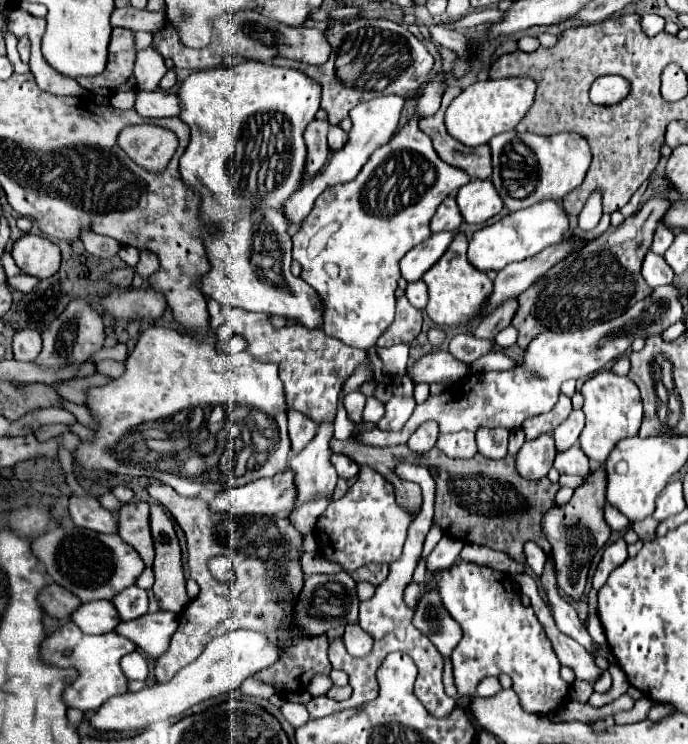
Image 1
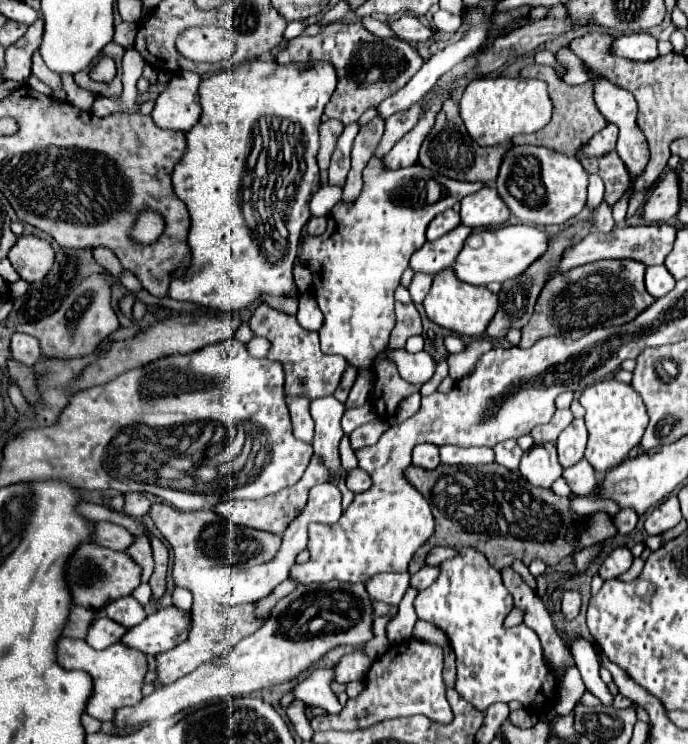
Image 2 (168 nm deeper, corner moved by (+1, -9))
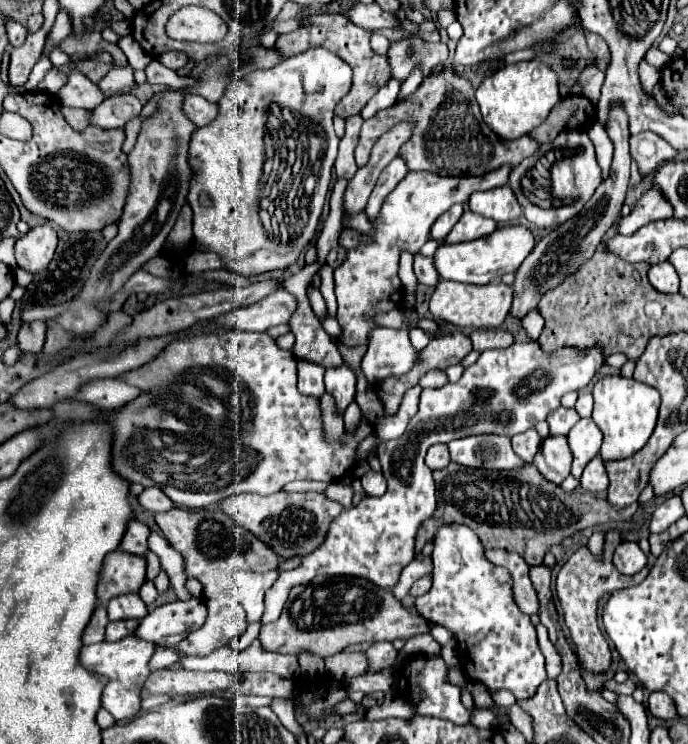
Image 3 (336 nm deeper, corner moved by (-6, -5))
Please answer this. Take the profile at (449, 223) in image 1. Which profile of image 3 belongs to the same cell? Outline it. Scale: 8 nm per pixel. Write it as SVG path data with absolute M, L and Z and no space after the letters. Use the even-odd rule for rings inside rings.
M455 204L453 208L449 208L449 210L433 224L433 228L431 228L431 238L433 238L433 240L443 240L443 238L451 232L451 228L459 222L461 214L463 214L463 206L461 206L461 204Z

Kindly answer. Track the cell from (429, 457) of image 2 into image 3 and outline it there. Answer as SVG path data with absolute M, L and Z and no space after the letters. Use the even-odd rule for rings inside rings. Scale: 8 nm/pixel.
M435 444L427 450L427 458L425 458L427 466L431 470L439 470L439 468L445 468L449 464L449 450L445 444Z

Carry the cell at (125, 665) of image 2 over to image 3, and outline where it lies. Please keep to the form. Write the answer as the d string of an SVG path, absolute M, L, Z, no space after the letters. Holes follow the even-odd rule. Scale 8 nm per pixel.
M127 636L119 642L99 642L99 644L81 648L79 664L87 670L93 670L93 672L109 678L107 686L103 688L101 704L117 722L131 720L141 710L139 694L149 676L149 660L151 660L153 652L155 652L155 646L145 640L139 640L137 636Z

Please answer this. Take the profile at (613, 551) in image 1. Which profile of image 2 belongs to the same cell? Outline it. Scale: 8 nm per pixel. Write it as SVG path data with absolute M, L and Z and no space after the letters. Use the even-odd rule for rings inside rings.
M616 548L604 558L604 562L600 566L600 576L604 580L616 578L616 576L624 574L632 566L632 560L634 560L634 556L632 556L632 552L628 548Z

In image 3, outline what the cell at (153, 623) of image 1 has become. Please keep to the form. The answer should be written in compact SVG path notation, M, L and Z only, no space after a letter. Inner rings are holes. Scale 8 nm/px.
M175 600L149 612L137 626L135 634L155 646L173 648L189 634L191 628L201 628L205 618L207 608L203 600Z

